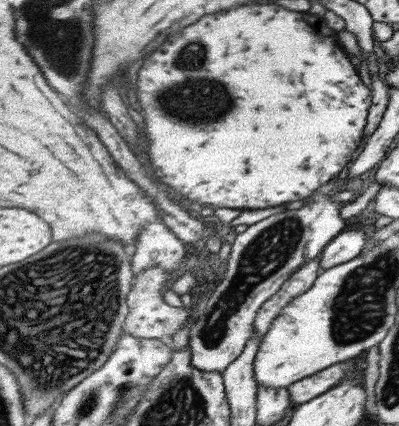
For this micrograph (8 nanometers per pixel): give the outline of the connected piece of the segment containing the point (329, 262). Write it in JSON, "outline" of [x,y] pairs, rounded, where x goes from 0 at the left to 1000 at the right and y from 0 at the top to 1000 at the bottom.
{"outline":[[[875,538],[855,545],[830,570],[822,570],[805,594],[802,641],[820,636],[840,624],[880,613],[905,599],[925,566],[927,547],[910,538]]]}

